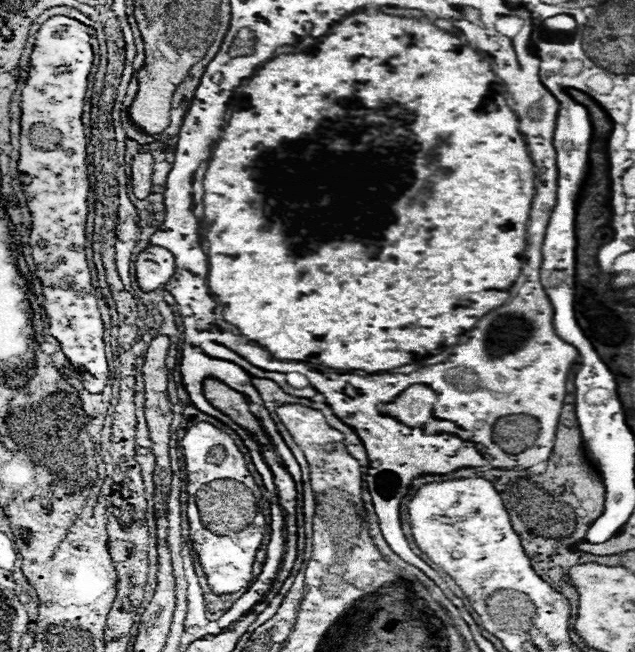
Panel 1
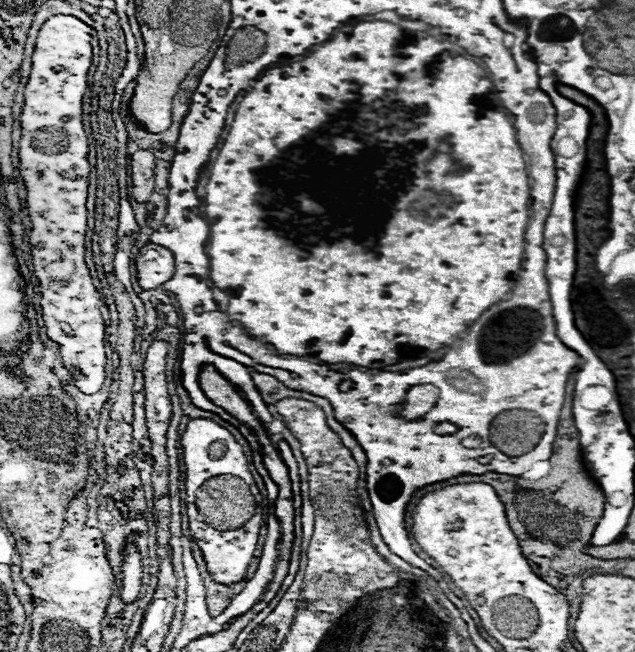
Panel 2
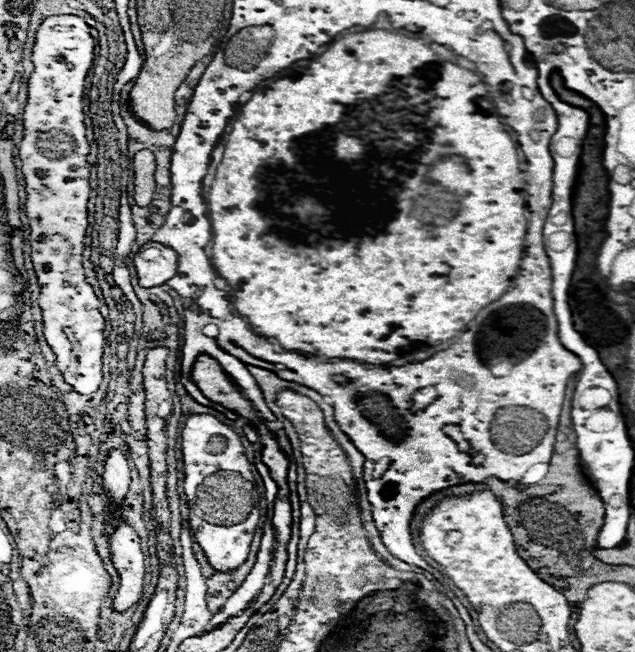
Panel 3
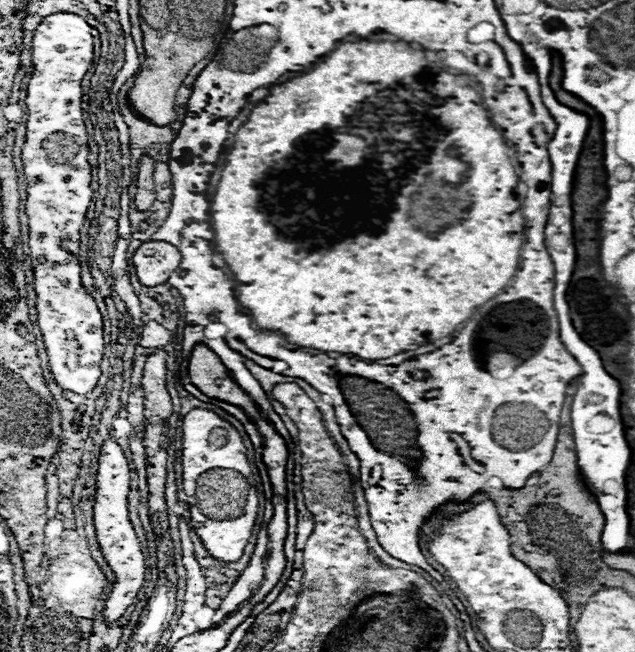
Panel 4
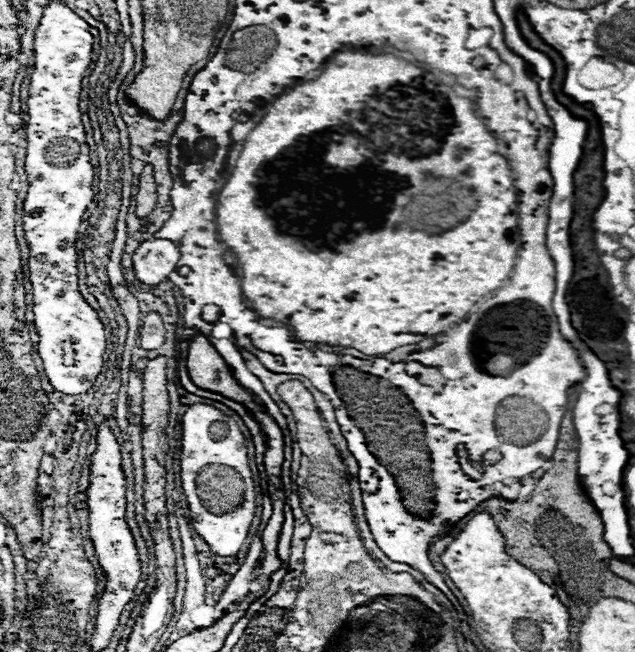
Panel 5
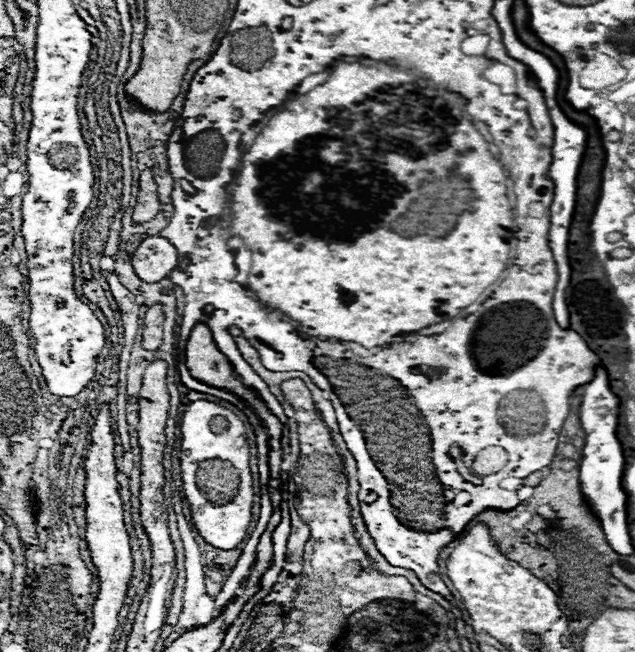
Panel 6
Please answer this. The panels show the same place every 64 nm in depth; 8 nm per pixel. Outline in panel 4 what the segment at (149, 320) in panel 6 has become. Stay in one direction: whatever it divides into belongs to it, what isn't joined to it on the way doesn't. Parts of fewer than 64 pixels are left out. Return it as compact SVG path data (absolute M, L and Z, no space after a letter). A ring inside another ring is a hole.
M148 322L140 334L140 344L144 348L158 348L158 346L168 344L170 340L172 340L172 332L168 332L164 326L156 322Z

